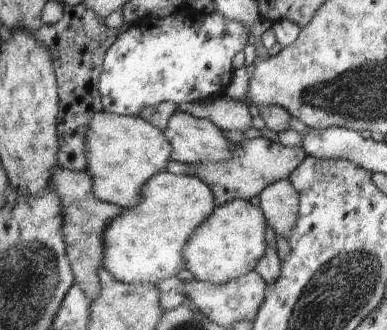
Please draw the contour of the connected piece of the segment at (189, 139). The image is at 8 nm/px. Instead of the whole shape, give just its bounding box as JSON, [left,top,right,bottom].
[163,109,231,165]

